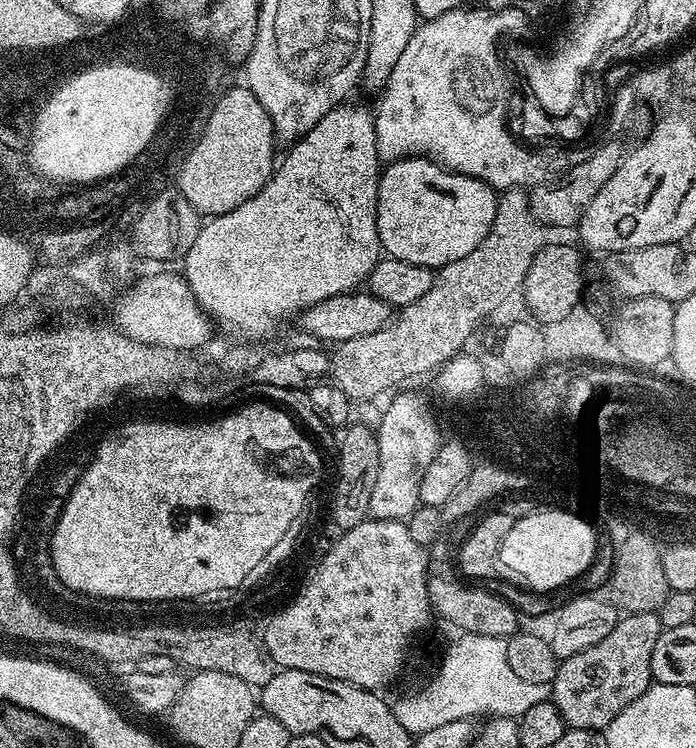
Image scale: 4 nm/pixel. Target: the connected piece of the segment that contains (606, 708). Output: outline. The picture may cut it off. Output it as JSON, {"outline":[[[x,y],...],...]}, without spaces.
{"outline":[[[629,612],[617,619],[614,630],[602,638],[602,642],[594,642],[594,646],[586,646],[573,656],[563,657],[559,661],[556,676],[550,683],[550,699],[556,709],[562,714],[568,728],[603,732],[652,684],[652,671],[650,670],[650,654],[654,654],[654,642],[658,642],[661,634],[660,618],[654,612]]]}

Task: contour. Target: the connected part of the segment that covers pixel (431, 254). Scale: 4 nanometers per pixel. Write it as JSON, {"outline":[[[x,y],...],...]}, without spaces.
{"outline":[[[423,156],[391,161],[381,171],[378,182],[376,225],[381,249],[391,259],[433,270],[439,270],[450,262],[458,262],[458,258],[466,258],[466,254],[472,253],[478,247],[478,242],[490,234],[490,226],[494,226],[497,195],[497,189],[491,188],[486,182],[461,172],[451,172],[443,164]]]}

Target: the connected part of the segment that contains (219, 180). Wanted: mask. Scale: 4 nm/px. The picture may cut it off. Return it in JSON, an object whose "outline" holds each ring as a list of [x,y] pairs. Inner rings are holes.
{"outline":[[[235,86],[230,94],[226,94],[226,101],[217,109],[216,116],[210,118],[206,139],[186,160],[185,179],[180,184],[184,193],[192,196],[201,217],[211,218],[238,210],[242,202],[254,198],[271,178],[277,159],[276,147],[276,131],[262,102],[258,102],[246,86]]]}

